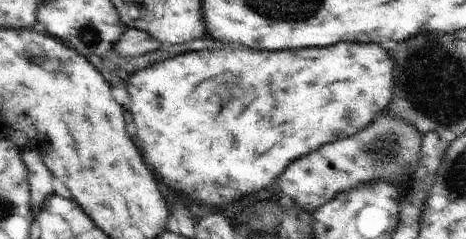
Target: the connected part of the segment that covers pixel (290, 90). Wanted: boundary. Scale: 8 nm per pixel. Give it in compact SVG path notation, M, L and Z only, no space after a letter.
M335 43L326 47L304 47L300 51L252 51L241 45L229 45L221 50L202 50L184 55L177 55L166 61L154 63L154 67L147 67L134 73L128 79L128 95L132 97L130 111L132 121L136 123L136 141L142 143L142 153L146 163L160 175L160 179L170 187L196 201L202 201L206 206L216 210L225 210L228 205L240 201L240 197L254 195L262 189L270 187L282 171L296 159L310 155L328 143L346 139L364 127L368 127L375 118L388 108L394 97L394 59L388 57L388 51L376 43Z

